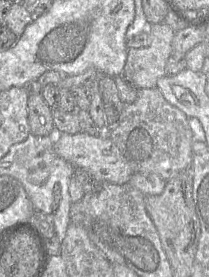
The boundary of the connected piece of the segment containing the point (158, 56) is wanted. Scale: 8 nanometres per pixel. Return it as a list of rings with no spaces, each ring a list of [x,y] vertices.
[[[151,24],[145,31],[149,33],[150,44],[147,47],[129,48],[122,76],[135,88],[156,88],[158,79],[167,75],[166,64],[172,54],[172,40],[175,31],[167,24]]]

